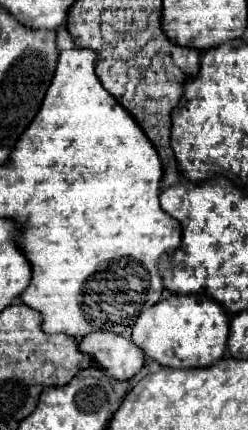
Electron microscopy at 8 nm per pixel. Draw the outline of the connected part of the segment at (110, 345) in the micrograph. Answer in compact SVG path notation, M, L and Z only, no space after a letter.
M91 332L79 342L79 350L91 356L107 376L131 380L143 366L143 352L131 340L113 332Z

